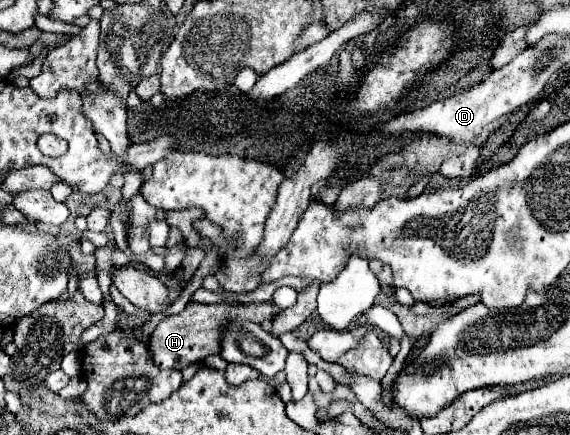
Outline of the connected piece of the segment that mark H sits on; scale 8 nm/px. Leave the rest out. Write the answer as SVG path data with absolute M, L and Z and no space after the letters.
M189 302L187 308L177 316L163 318L155 330L149 334L149 352L157 366L181 370L187 364L199 364L211 354L219 354L219 336L221 326L227 318L263 322L265 318L273 318L279 308L273 302L263 304L245 304L245 306L229 306L229 304L199 304Z

